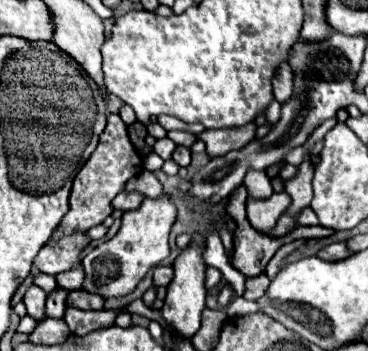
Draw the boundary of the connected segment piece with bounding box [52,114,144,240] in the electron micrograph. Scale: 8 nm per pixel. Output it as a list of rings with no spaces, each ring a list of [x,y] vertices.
[[[110,114],[108,116],[108,124],[104,128],[104,132],[100,134],[100,142],[96,146],[96,150],[92,152],[92,156],[86,160],[86,164],[82,166],[82,170],[76,174],[74,178],[74,186],[70,192],[70,210],[64,216],[62,224],[54,230],[52,238],[60,238],[60,236],[68,236],[70,232],[76,230],[90,230],[96,224],[102,224],[112,212],[112,200],[116,194],[120,194],[126,186],[126,182],[134,176],[138,176],[142,172],[142,158],[140,154],[134,150],[130,138],[128,138],[128,126],[122,122],[122,118],[118,114]]]

